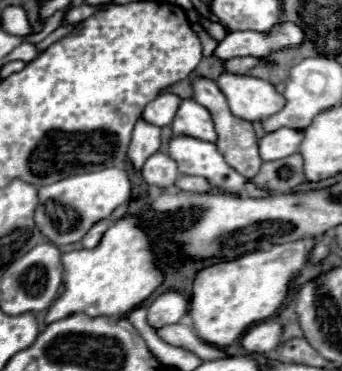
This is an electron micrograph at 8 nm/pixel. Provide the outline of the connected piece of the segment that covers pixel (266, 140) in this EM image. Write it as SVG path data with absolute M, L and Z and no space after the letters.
M282 127L278 131L266 133L260 139L260 157L264 161L284 159L284 157L288 157L288 155L292 155L292 153L298 151L302 139L304 139L302 131L288 129L288 127Z

